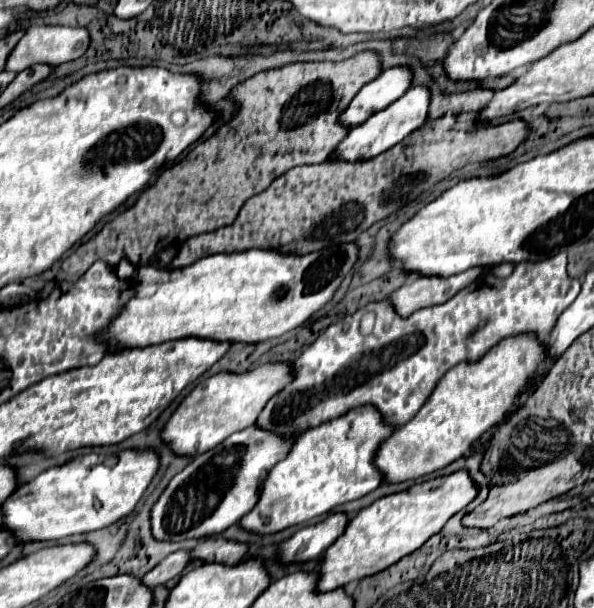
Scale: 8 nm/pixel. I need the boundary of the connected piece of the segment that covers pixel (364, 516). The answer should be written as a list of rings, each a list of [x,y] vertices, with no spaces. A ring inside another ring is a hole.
[[[467,469],[455,471],[453,475],[435,477],[413,485],[407,491],[391,493],[369,507],[361,509],[357,517],[349,521],[345,533],[325,551],[321,565],[319,591],[331,591],[343,587],[355,579],[363,579],[377,571],[383,571],[401,557],[417,551],[427,539],[431,539],[443,525],[461,509],[465,509],[479,493],[477,483],[471,479]]]

